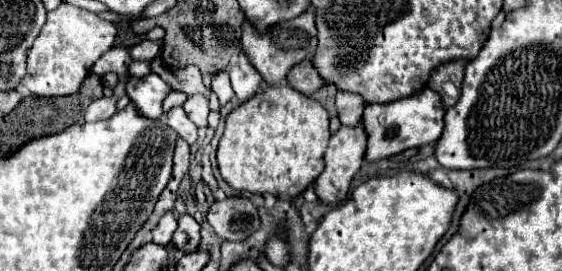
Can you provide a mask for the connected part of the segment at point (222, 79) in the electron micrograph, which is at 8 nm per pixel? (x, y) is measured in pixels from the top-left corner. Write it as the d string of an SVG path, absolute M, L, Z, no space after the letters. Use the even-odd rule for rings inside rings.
M223 70L219 72L215 78L213 78L213 86L211 90L217 94L221 106L227 104L231 98L233 98L233 90L231 90L231 82L229 82L229 74Z

